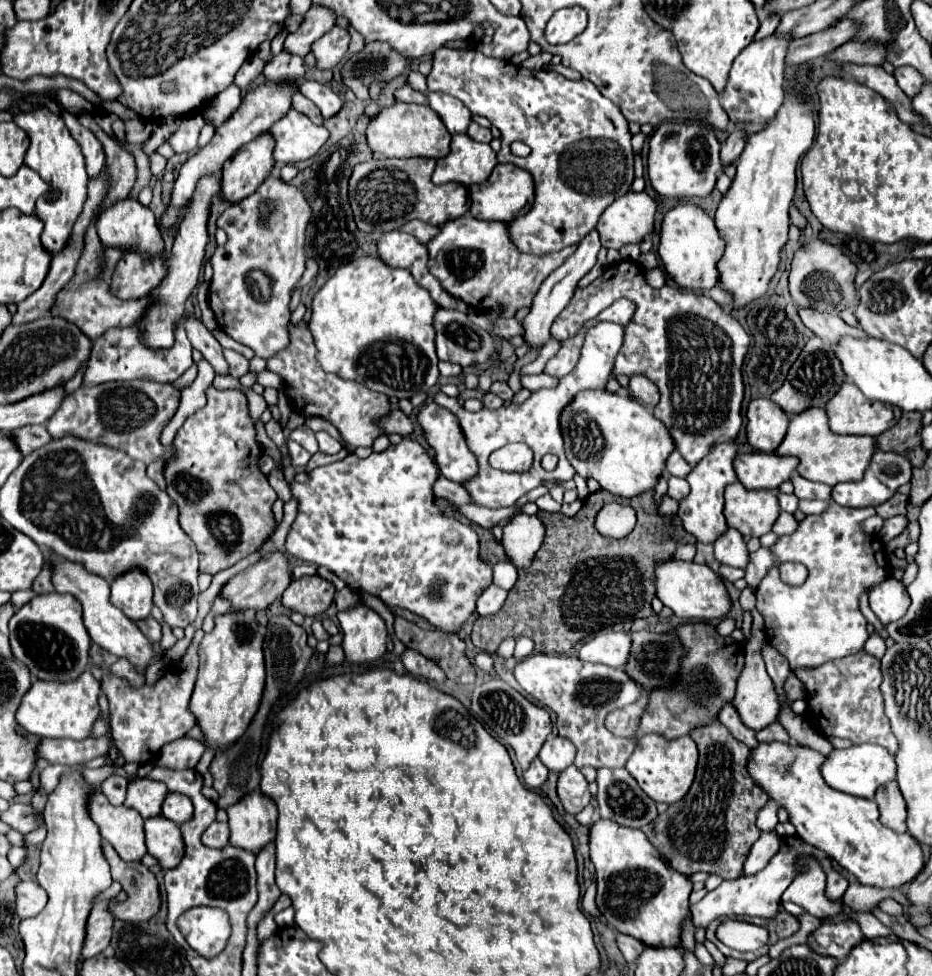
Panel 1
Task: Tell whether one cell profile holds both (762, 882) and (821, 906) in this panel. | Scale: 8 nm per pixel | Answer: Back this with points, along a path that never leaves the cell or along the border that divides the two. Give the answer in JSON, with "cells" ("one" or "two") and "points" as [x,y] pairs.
{"cells":"two","points":[[782,901],[783,893],[787,890],[787,887],[789,887],[789,885],[796,879],[796,876],[800,874],[802,870]]}

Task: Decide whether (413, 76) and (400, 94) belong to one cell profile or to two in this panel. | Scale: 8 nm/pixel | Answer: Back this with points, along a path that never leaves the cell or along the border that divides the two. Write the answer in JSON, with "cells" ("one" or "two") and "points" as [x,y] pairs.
{"cells":"two","points":[[405,82],[408,85],[410,85],[410,87],[413,87],[413,89],[415,89],[416,91],[421,91],[422,93],[428,92]]}

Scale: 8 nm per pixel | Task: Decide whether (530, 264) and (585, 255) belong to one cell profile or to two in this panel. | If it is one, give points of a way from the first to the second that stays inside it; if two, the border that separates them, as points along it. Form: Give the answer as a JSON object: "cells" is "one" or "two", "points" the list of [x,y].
{"cells":"two","points":[[533,304],[534,296],[537,295],[541,283],[544,283],[545,279],[553,271],[556,271],[573,255],[578,245]]}

